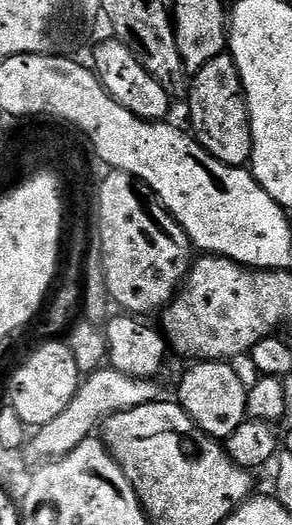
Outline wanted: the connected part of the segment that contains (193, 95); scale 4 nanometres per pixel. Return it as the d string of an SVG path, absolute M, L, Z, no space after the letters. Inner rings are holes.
M219 54L196 71L187 92L188 99L189 119L193 122L191 131L201 147L207 149L211 157L223 161L223 165L245 167L253 158L253 138L245 90L233 56Z

